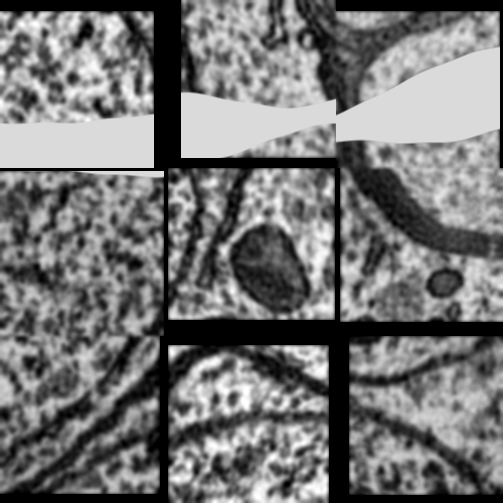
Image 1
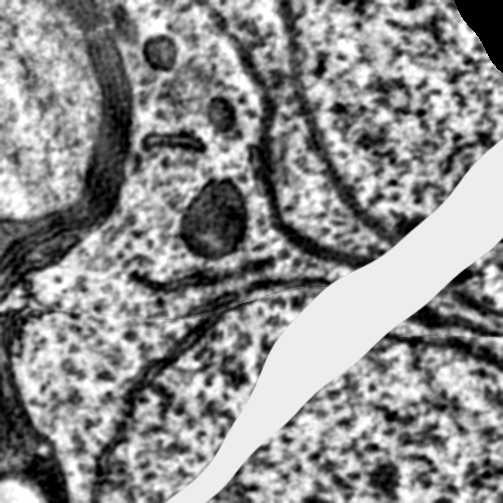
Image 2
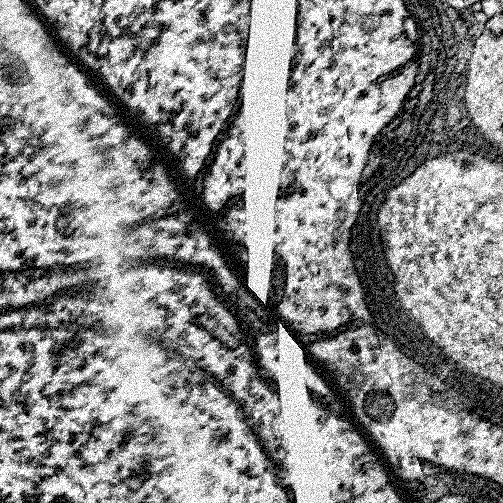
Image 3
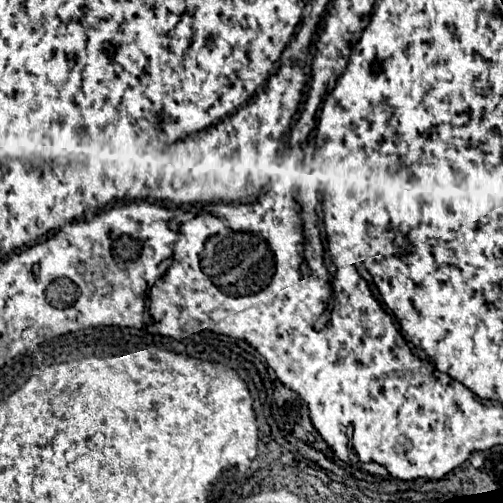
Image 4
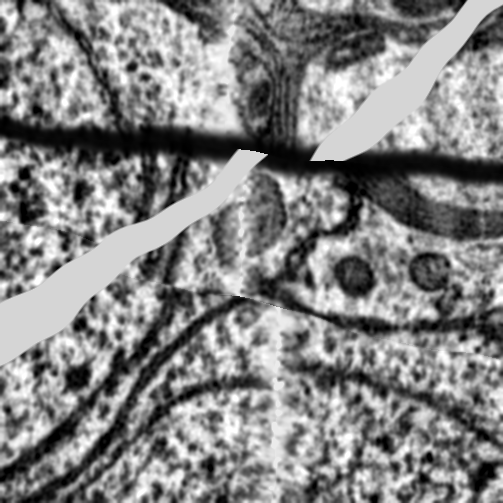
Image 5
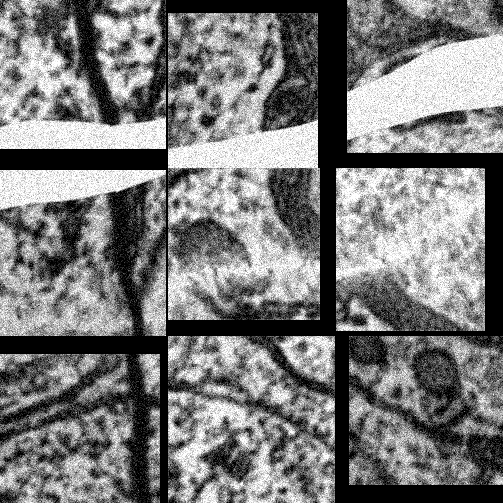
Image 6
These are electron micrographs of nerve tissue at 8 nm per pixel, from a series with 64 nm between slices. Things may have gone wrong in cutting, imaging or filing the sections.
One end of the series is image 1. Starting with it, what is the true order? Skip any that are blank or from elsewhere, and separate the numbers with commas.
1, 2, 3, 4, 5, 6

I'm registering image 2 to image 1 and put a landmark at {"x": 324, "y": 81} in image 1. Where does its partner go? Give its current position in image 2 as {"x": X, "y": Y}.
{"x": 56, "y": 249}

